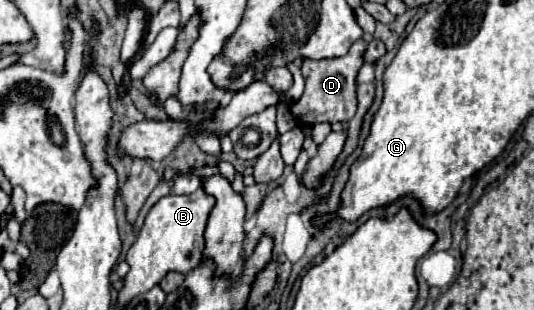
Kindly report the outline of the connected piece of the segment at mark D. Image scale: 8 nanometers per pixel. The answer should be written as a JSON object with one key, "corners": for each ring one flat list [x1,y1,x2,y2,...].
{"corners":[[357,40,351,46,351,50,341,58,303,60,301,72,303,72,303,78,305,78,305,92,303,92,301,100,291,106,291,112,299,122,303,122,307,126,313,126,313,124,319,124,319,122,335,124,335,122,347,122,347,120,353,118,353,114,357,110,355,78,357,78,359,68,363,66,365,48,367,48,367,42]]}

